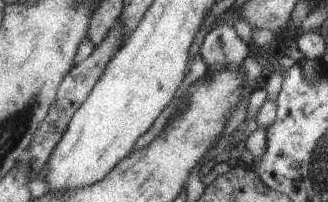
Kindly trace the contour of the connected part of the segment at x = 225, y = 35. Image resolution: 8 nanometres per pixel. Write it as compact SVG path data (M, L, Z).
M226 23L212 28L199 50L208 68L242 68L244 59L250 53L249 44L240 38L234 27Z

